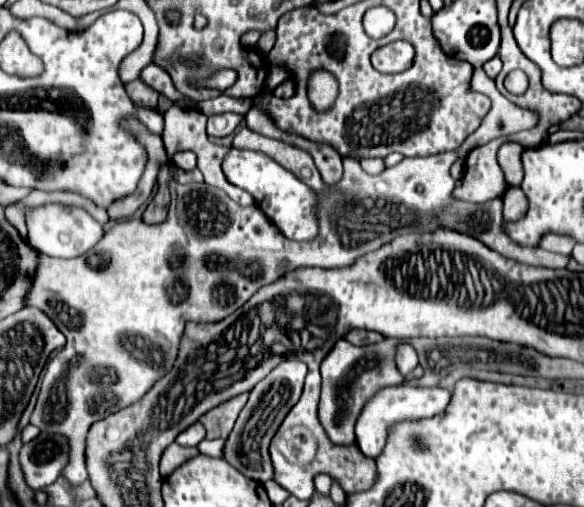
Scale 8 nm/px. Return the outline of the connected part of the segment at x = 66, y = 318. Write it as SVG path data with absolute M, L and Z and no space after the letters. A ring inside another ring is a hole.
M482 68L474 70L472 78L472 90L486 94L492 100L492 110L486 114L482 124L472 132L460 150L450 150L448 154L436 154L436 156L424 156L424 158L404 158L392 168L386 168L380 176L370 176L360 168L360 162L354 158L344 158L344 178L340 180L340 186L329 189L322 181L321 176L314 166L314 160L308 152L292 148L284 142L264 138L256 132L250 132L246 126L242 126L236 132L232 146L244 150L256 150L271 157L287 170L292 170L296 178L300 178L304 184L310 186L310 190L316 190L320 194L320 234L312 238L312 242L292 242L264 218L262 210L252 206L240 206L232 202L224 190L216 190L208 184L184 184L176 186L176 198L170 204L168 218L162 224L146 224L142 218L128 218L120 220L114 226L110 226L102 240L74 260L62 260L52 258L38 252L38 268L36 268L36 280L32 282L32 290L26 298L26 306L38 308L52 322L60 332L68 338L66 346L50 360L42 388L38 394L36 408L30 416L30 424L44 428L48 434L64 434L68 438L68 446L72 450L68 458L68 466L64 466L64 478L70 482L72 488L80 486L84 480L88 480L88 472L84 466L84 440L88 434L88 428L128 404L140 400L152 384L162 378L168 370L172 370L176 360L176 350L180 342L180 334L184 332L186 322L216 322L226 318L228 314L236 312L248 298L262 288L268 282L278 280L290 270L296 270L300 266L318 266L318 268L340 268L350 266L366 252L372 252L380 248L382 244L390 242L392 238L408 232L430 232L438 226L460 230L464 234L472 234L474 238L482 240L488 248L496 250L504 258L530 264L530 266L544 266L544 268L566 268L568 258L562 254L554 254L542 248L532 246L520 246L512 242L502 228L502 204L498 200L492 200L490 204L468 204L462 200L452 198L452 190L456 186L456 180L450 176L450 166L456 160L466 158L466 154L488 140L516 134L522 130L530 130L538 122L538 114L528 108L520 108L506 100L494 80L486 76Z

